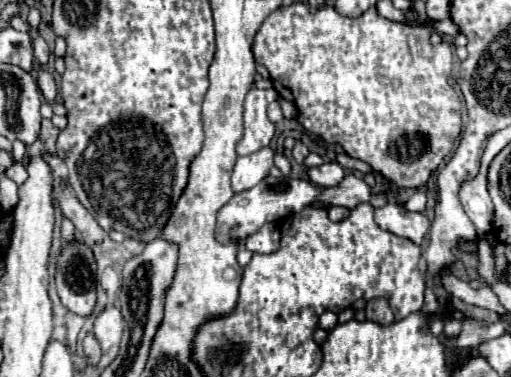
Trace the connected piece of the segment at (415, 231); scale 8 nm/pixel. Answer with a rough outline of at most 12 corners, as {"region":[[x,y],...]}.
{"region":[[398,202],[376,208],[382,230],[422,244],[430,228],[424,214],[408,212]]}

